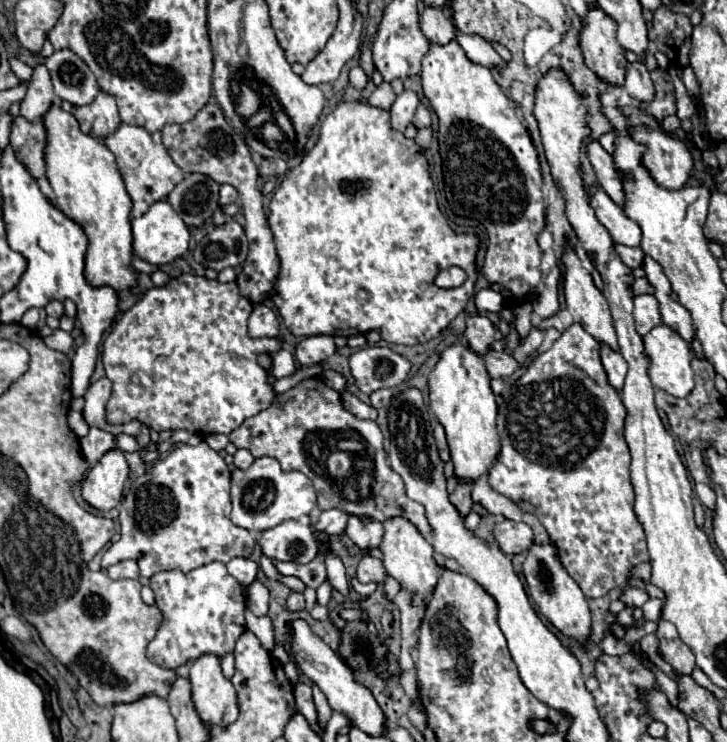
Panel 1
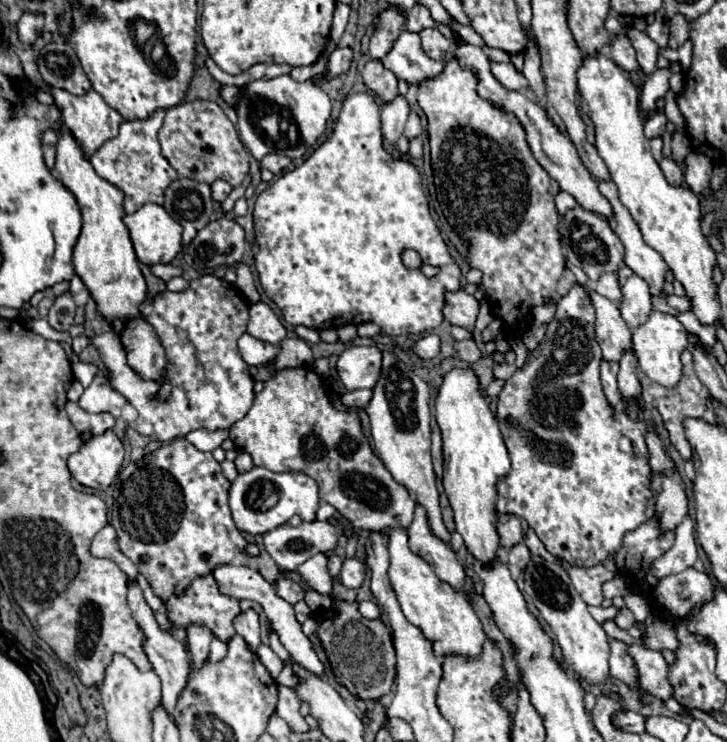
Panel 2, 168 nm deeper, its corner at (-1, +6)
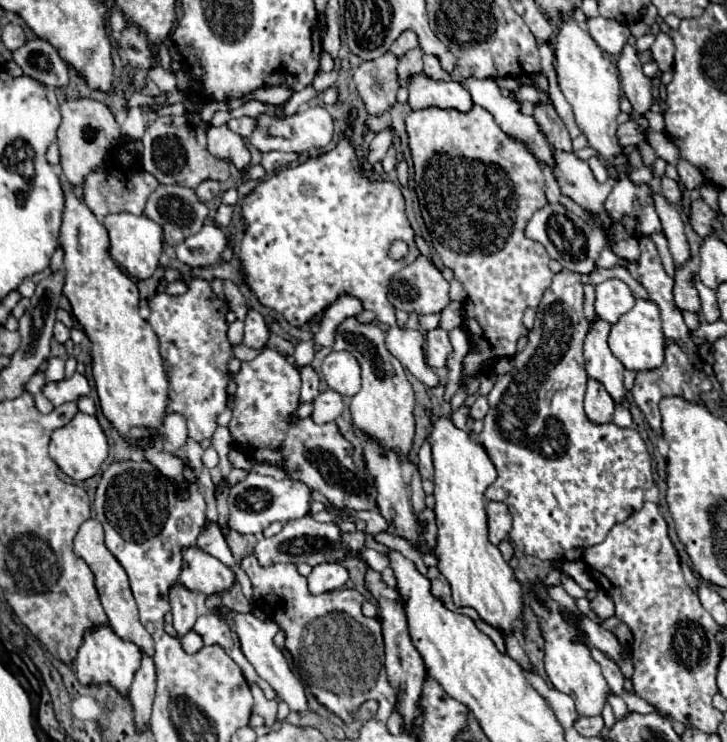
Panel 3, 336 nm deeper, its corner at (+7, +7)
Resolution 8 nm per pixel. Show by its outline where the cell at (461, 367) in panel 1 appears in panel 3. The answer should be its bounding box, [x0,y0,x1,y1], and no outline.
[429,415,523,631]

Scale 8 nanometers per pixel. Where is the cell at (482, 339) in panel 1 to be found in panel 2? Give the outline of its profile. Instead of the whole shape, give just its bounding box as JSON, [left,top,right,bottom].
[443,290,479,330]

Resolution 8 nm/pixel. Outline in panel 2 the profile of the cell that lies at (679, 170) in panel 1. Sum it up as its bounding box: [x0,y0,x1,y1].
[659,158,683,186]

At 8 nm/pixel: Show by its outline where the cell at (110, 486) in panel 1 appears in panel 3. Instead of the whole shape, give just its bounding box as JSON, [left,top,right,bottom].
[49,413,109,481]

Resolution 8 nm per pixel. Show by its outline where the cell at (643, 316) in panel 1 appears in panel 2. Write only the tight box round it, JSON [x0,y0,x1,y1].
[619,274,653,330]

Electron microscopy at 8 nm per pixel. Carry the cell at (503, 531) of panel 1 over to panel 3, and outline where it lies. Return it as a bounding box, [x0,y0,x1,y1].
[487,503,511,545]

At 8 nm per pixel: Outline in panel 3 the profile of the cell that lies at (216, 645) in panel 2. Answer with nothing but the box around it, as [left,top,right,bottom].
[181,633,205,653]

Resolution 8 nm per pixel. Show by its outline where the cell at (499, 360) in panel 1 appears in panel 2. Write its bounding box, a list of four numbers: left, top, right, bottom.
[453,340,481,362]

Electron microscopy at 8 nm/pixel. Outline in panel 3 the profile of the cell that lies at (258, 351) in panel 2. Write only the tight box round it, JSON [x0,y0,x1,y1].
[229,321,243,345]

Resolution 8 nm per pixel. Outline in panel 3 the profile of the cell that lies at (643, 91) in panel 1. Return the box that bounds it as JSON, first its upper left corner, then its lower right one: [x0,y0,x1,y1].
[587,17,631,55]

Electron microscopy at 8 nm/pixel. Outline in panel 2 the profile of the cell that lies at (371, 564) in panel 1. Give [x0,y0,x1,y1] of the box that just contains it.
[337,558,365,588]

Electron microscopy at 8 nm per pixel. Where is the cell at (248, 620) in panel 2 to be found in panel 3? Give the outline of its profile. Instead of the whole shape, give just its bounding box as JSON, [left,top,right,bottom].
[193,613,275,699]

